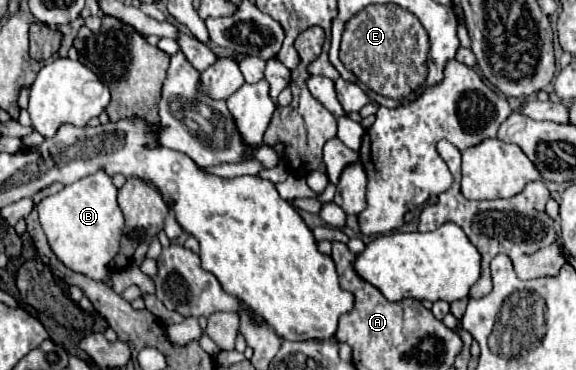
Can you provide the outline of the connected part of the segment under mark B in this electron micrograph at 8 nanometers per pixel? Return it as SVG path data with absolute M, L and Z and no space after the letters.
M104 170L92 176L80 178L74 184L64 186L60 192L46 196L38 206L40 226L48 238L50 250L70 270L84 274L92 280L104 282L110 274L110 262L118 252L120 236L123 236L124 217L116 202L116 186Z

